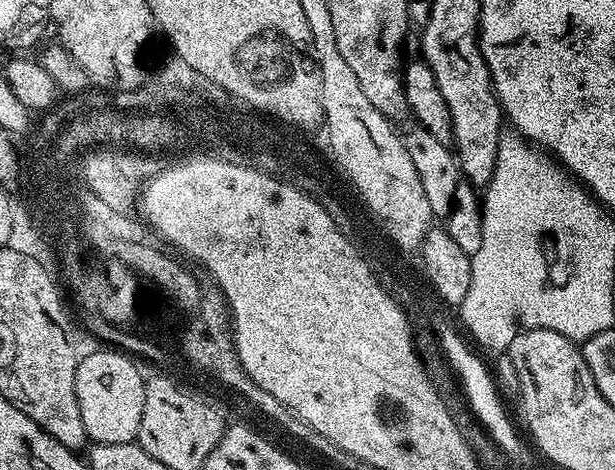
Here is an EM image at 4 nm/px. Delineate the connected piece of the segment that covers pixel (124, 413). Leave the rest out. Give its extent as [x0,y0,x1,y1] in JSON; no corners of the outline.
[75,351,145,444]

